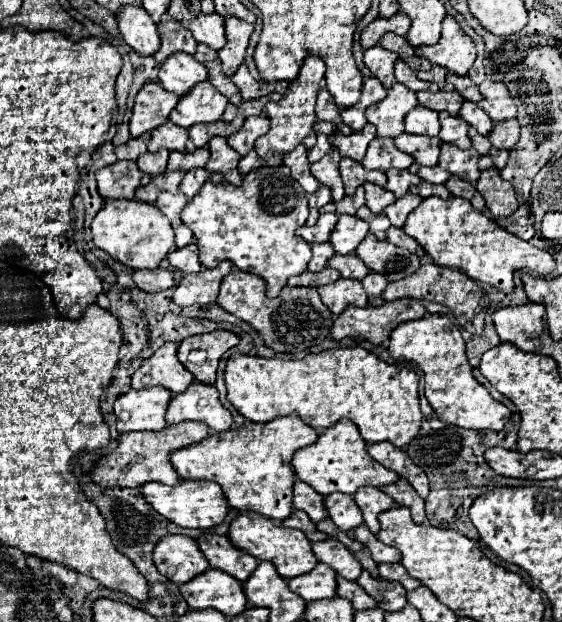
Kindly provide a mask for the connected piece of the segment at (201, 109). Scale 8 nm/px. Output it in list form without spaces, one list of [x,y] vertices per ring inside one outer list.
[[[208,81],[198,83],[188,91],[188,95],[180,97],[176,109],[170,113],[170,121],[180,127],[192,127],[196,123],[214,123],[222,119],[222,113],[228,105],[228,99],[216,91],[216,87]]]

